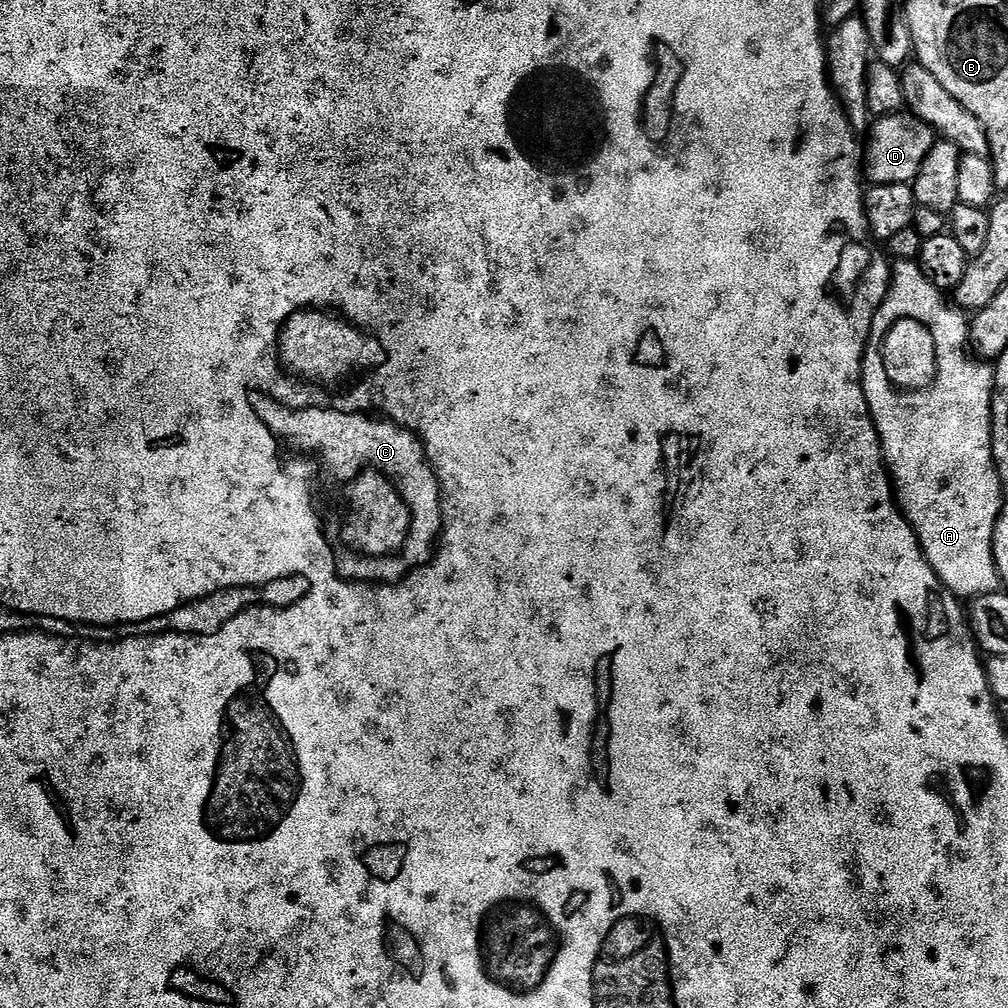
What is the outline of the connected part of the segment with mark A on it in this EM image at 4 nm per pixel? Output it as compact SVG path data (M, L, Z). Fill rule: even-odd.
M900 262L895 265L892 283L888 289L888 298L884 301L883 311L878 316L879 331L881 333L890 331L897 319L904 317L916 320L922 326L926 326L928 335L934 338L934 350L938 354L938 378L934 382L934 386L922 394L892 396L892 388L888 388L888 380L884 380L884 368L880 368L880 360L876 355L871 357L870 371L863 377L866 402L868 409L872 411L872 421L876 424L880 449L884 452L884 466L888 470L894 489L894 499L900 511L908 519L908 525L915 530L920 549L923 550L925 558L930 562L934 574L938 574L938 578L954 595L958 598L965 598L964 596L975 598L1001 591L1000 571L996 568L996 555L992 549L992 543L996 541L996 521L999 520L1002 509L1006 507L1006 500L1004 500L1006 490L1000 484L1000 470L997 468L995 460L992 459L992 391L996 388L996 373L991 363L973 358L968 351L969 317L961 309L953 306L945 293L939 292L934 286L934 282L930 282L930 278L926 278L926 274L922 274L919 263L916 262Z

